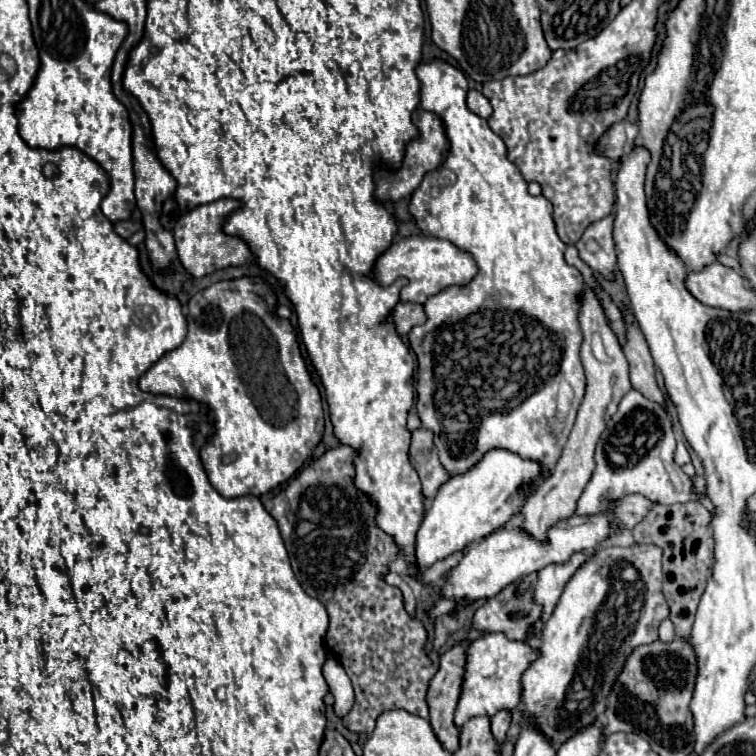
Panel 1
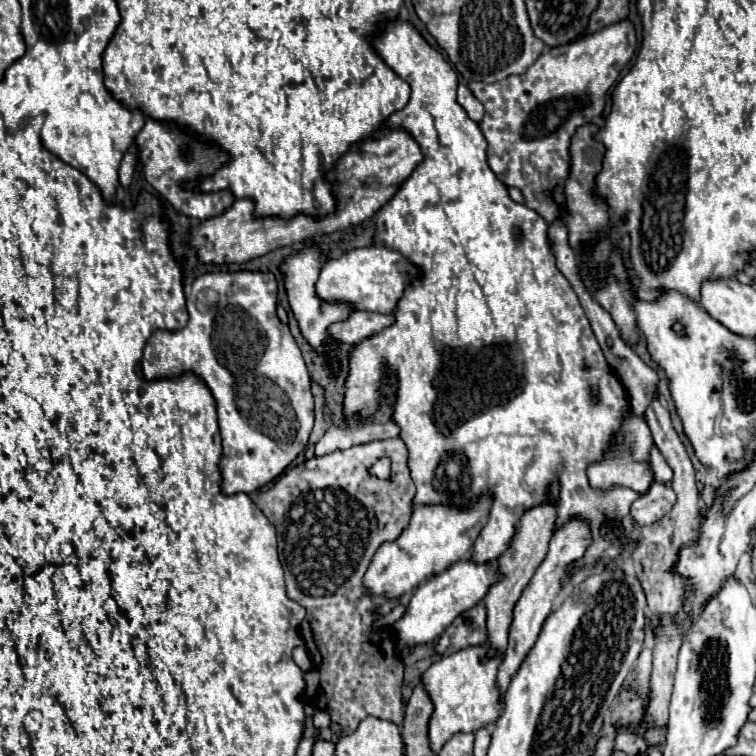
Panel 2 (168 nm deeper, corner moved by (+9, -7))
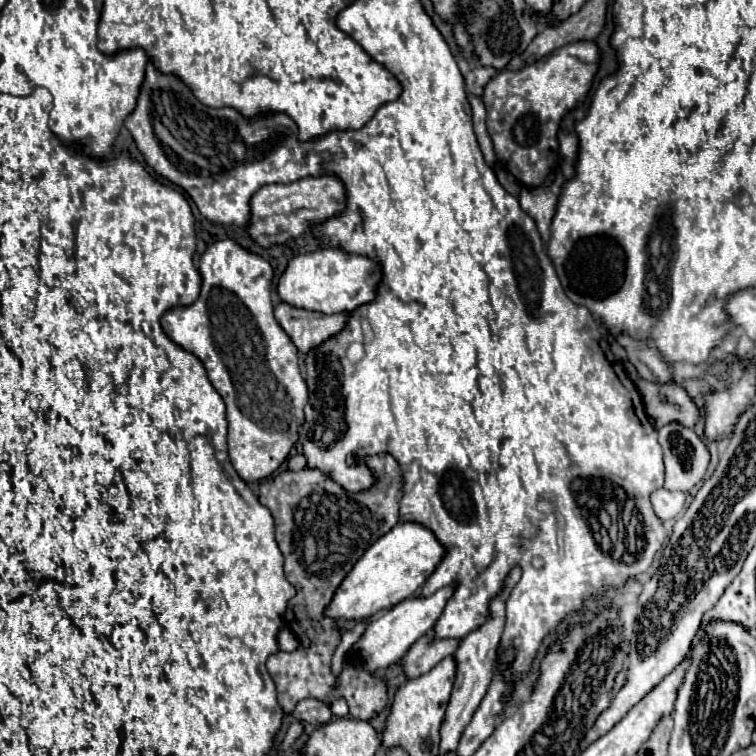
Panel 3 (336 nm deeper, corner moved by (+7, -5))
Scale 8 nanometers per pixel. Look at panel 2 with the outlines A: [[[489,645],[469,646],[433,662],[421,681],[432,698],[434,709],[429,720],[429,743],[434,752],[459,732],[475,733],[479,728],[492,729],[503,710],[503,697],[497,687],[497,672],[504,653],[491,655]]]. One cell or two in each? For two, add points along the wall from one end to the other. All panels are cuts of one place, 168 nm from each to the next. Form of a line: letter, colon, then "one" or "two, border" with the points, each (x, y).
A: one

